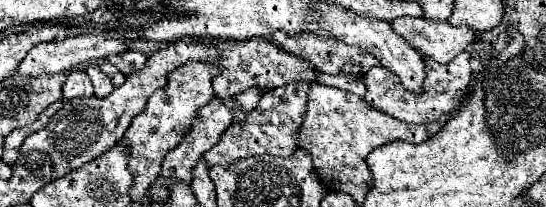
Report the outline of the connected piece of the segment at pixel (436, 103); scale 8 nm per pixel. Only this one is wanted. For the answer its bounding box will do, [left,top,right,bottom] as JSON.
[364,51,472,123]

